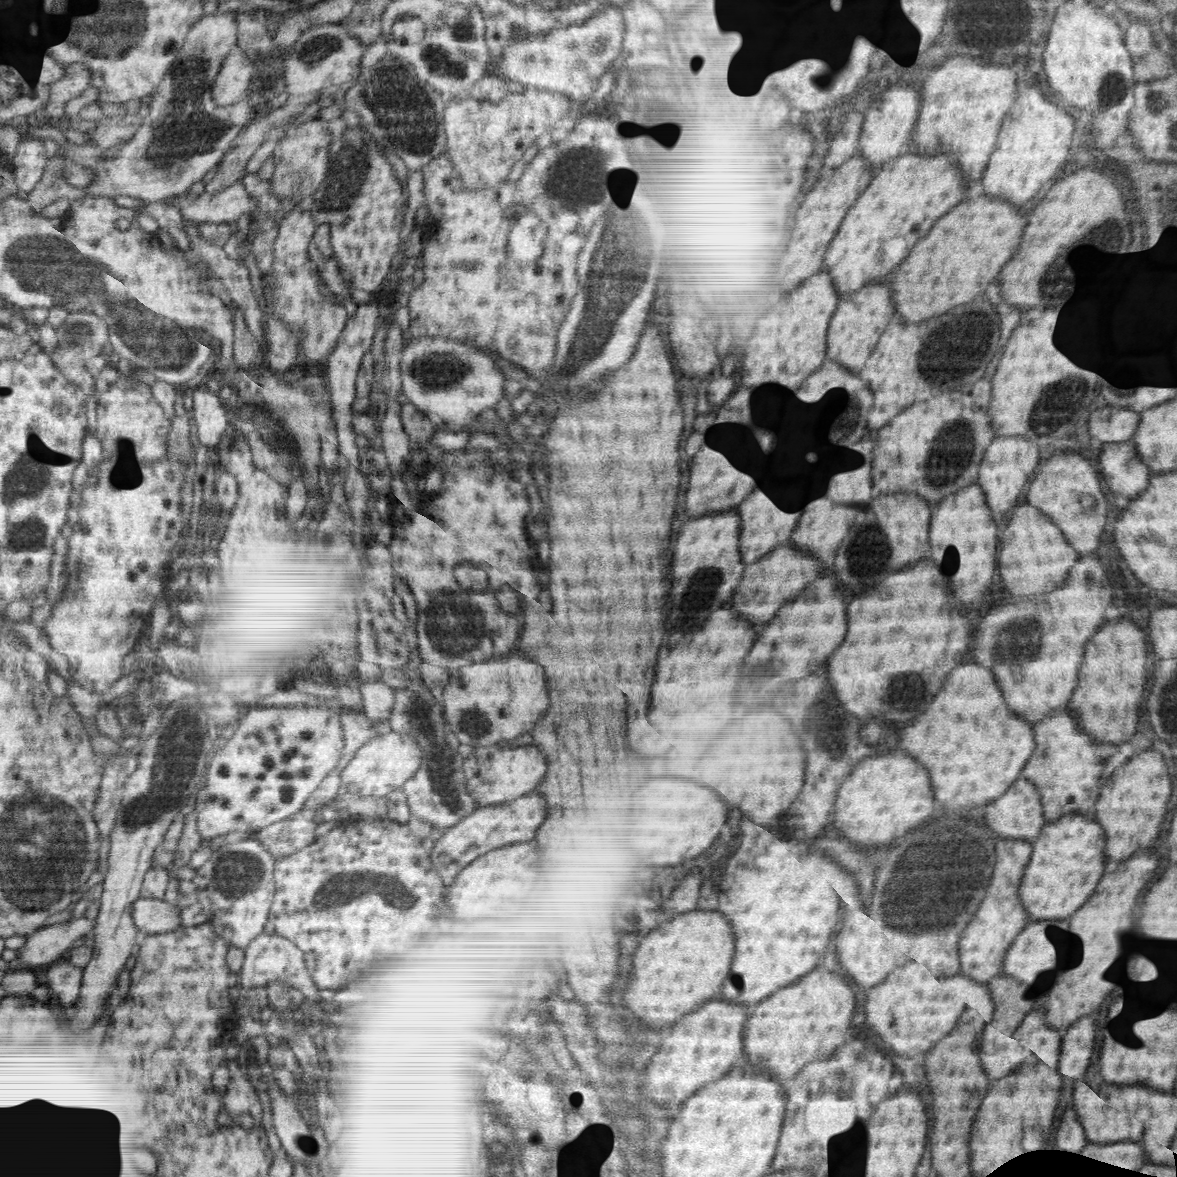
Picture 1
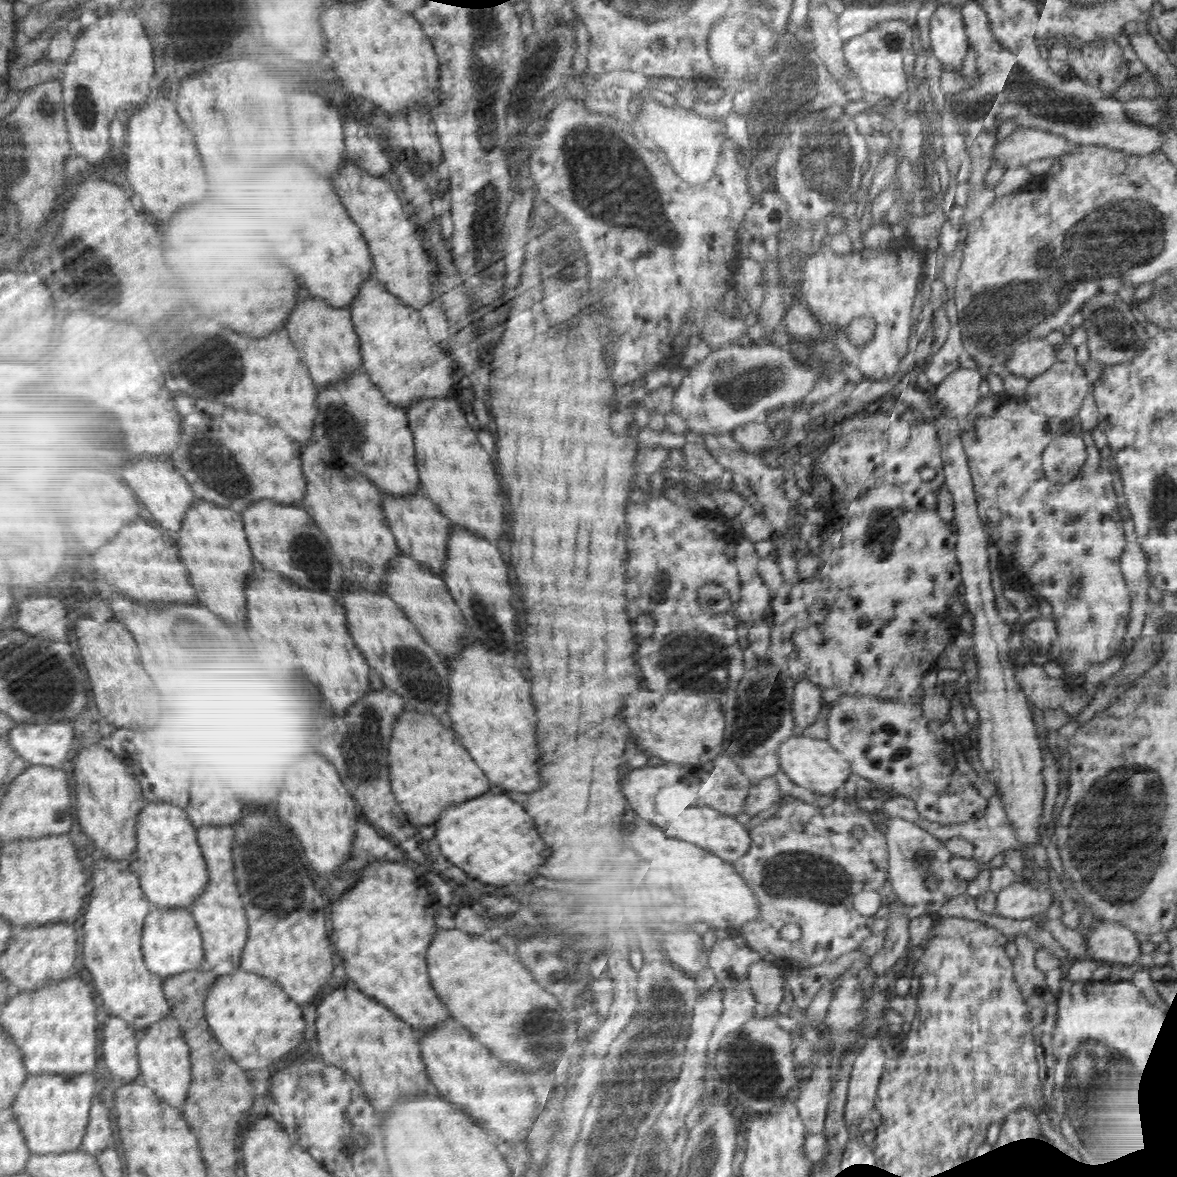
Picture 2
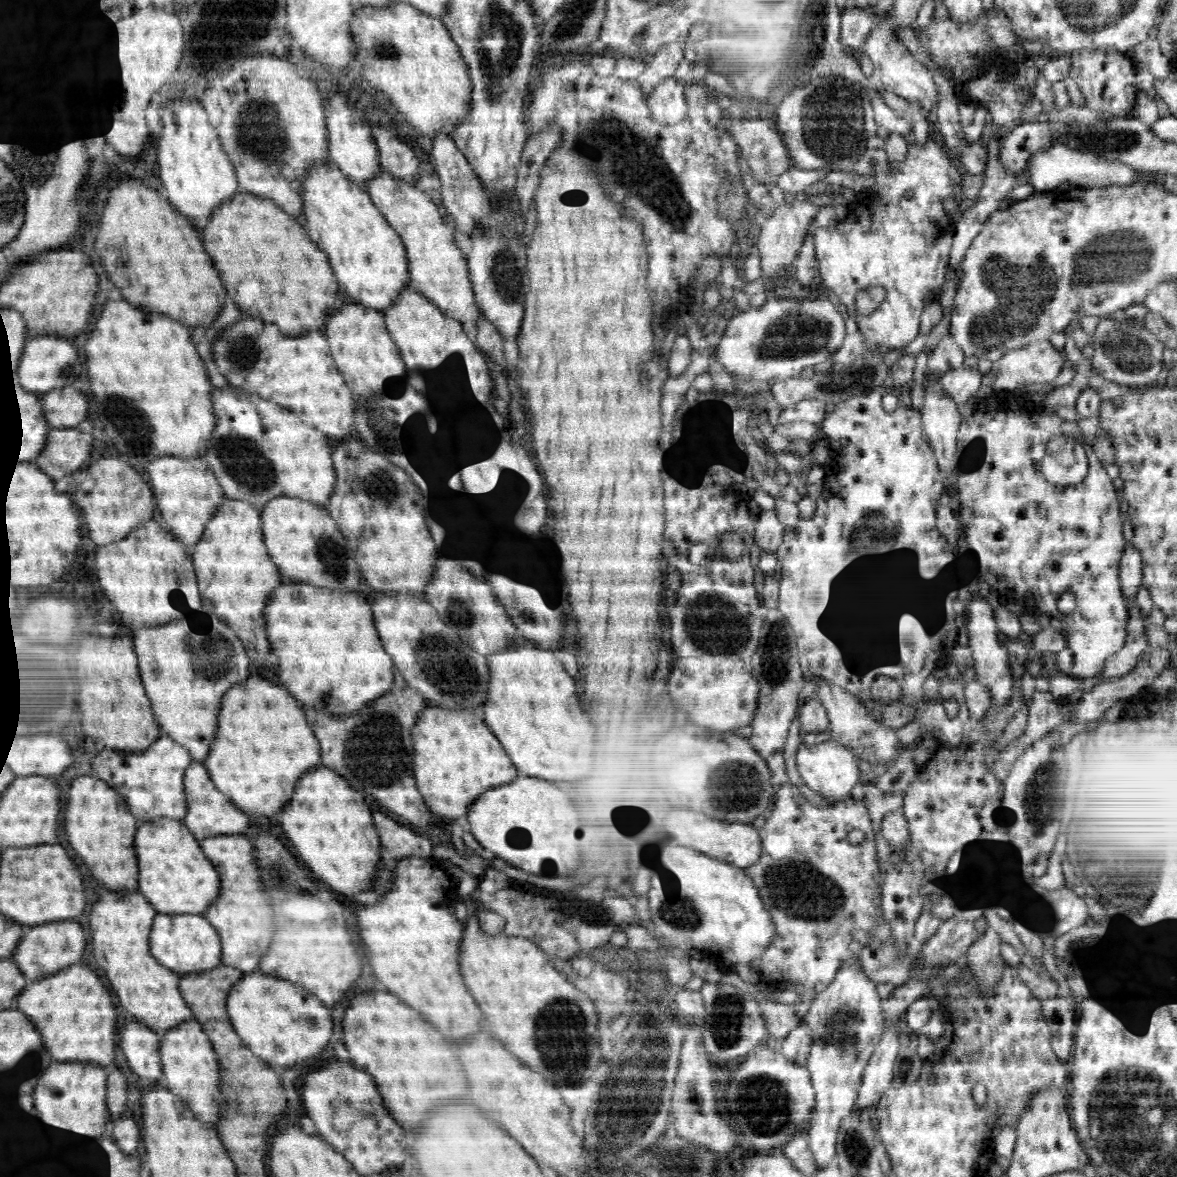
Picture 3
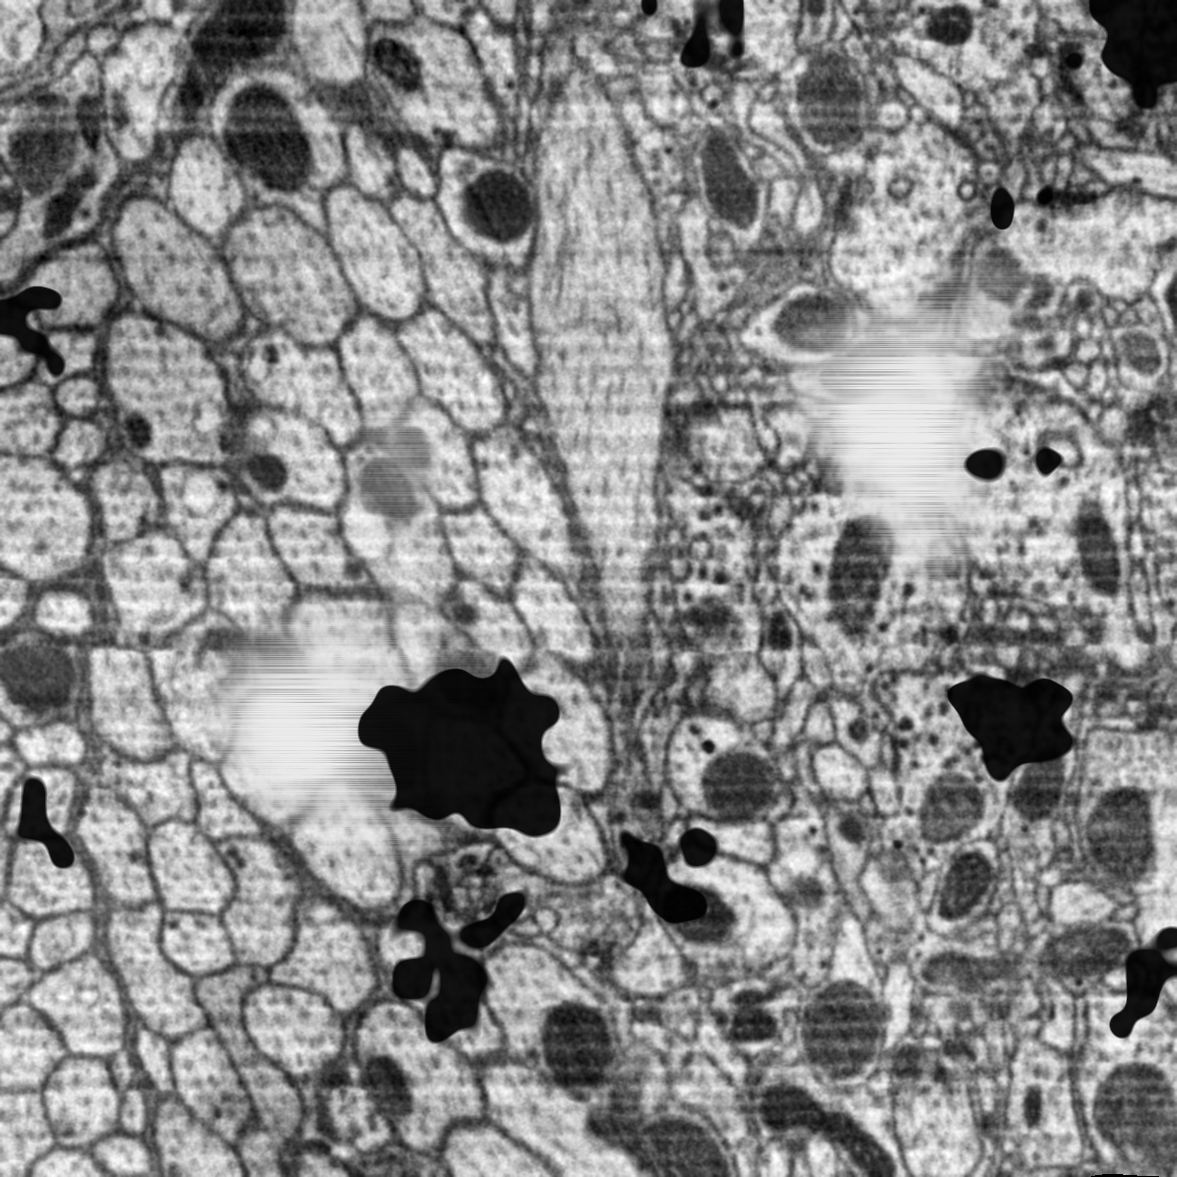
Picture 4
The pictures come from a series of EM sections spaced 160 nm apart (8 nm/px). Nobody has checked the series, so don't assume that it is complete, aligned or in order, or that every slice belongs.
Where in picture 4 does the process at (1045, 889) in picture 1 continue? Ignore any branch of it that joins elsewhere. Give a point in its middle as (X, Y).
(194, 879)

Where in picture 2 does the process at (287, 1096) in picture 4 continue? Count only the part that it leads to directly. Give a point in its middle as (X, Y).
(221, 1096)

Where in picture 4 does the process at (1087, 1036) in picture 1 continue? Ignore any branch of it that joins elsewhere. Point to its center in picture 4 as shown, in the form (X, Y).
(153, 1051)

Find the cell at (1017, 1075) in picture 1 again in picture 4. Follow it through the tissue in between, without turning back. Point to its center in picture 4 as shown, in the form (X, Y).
(203, 1173)

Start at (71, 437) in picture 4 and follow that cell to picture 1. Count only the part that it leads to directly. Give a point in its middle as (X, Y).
(1122, 472)

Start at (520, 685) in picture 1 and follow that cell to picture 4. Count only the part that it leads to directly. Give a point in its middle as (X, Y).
(739, 684)

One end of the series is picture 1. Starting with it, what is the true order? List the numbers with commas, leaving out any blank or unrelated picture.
1, 2, 3, 4

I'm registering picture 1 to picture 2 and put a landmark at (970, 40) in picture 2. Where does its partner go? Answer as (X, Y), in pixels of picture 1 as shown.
(209, 56)

